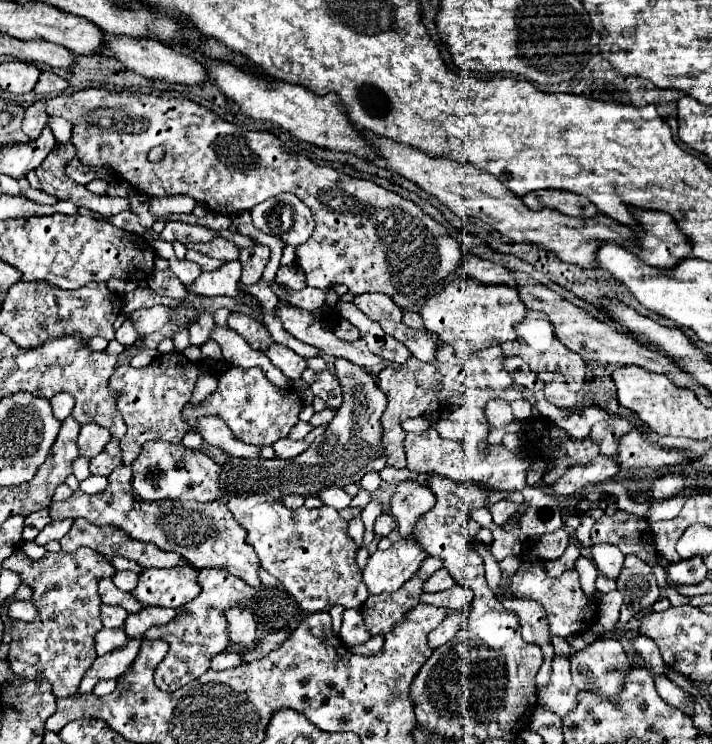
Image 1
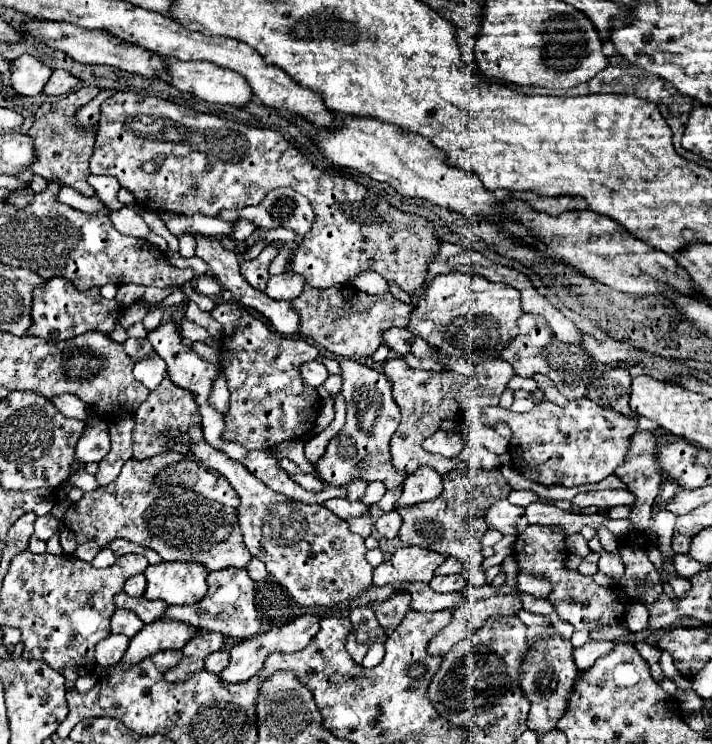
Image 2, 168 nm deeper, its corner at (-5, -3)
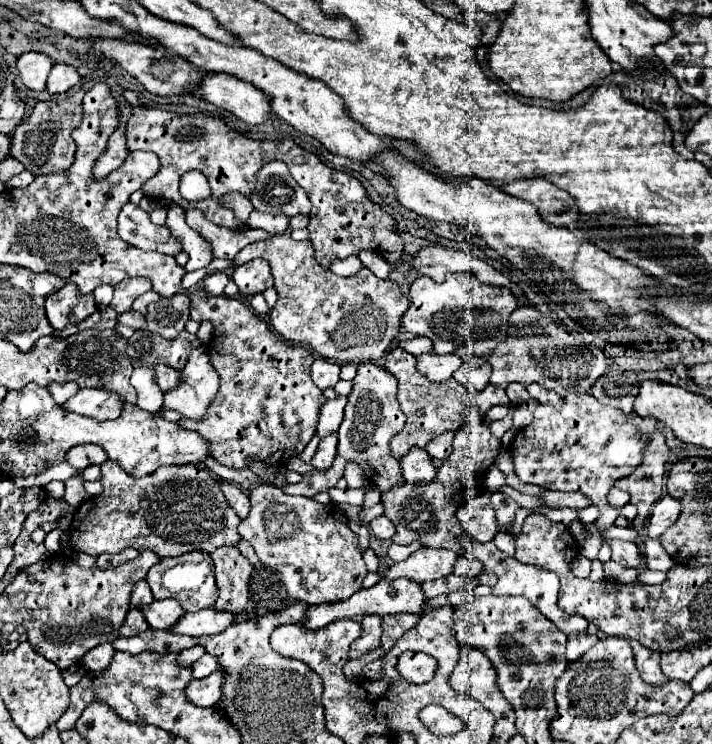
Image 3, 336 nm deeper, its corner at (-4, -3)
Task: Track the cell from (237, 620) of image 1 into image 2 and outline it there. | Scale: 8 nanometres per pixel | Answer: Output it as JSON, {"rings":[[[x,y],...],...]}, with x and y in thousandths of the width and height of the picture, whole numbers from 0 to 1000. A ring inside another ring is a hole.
{"rings":[[[313,765],[313,767],[299,767],[291,776],[294,797],[288,800],[285,808],[268,813],[268,816],[235,816],[232,824],[226,827],[226,835],[254,835],[263,837],[274,845],[291,845],[291,848],[308,848],[330,862],[344,862],[355,859],[364,851],[364,829],[358,819],[358,784],[347,773],[347,765]]]}

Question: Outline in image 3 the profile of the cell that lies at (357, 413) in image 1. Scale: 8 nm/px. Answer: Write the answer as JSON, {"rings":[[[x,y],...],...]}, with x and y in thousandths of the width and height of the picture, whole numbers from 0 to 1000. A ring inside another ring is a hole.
{"rings":[[[525,488],[503,491],[497,523],[489,531],[483,566],[475,579],[475,612],[486,620],[500,620],[534,660],[545,660],[567,647],[559,617],[548,606],[548,590],[562,582],[570,569],[570,558],[562,552],[556,526],[559,509],[542,496],[534,496]]]}

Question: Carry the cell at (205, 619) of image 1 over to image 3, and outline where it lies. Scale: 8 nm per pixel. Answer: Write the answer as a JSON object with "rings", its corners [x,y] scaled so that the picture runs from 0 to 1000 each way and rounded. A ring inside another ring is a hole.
{"rings":[[[270,870],[270,872],[258,872],[250,878],[250,894],[253,897],[267,897],[278,883],[284,883],[287,875],[284,870]]]}

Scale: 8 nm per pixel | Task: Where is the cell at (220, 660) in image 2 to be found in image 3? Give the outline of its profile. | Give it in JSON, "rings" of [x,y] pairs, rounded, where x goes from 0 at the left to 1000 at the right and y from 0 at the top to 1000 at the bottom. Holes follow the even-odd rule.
{"rings":[[[287,878],[287,880],[270,894],[270,907],[272,907],[272,913],[287,913],[287,910],[292,910],[295,905],[301,905],[303,899],[306,899],[306,891],[301,888],[301,883]]]}

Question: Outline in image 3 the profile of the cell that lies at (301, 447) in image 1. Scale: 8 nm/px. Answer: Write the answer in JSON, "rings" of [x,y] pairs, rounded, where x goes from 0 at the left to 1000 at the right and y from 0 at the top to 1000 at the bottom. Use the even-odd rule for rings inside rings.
{"rings":[[[461,585],[455,590],[449,590],[449,598],[447,598],[447,606],[438,617],[438,628],[441,630],[463,630],[466,622],[469,622],[469,614],[472,614],[472,585]]]}

